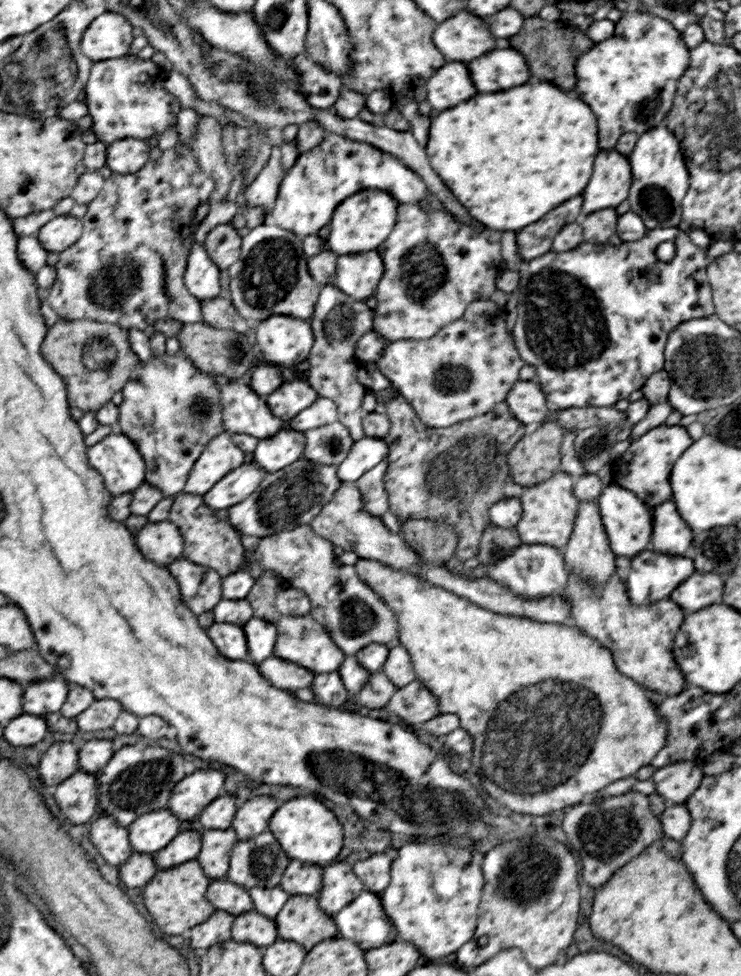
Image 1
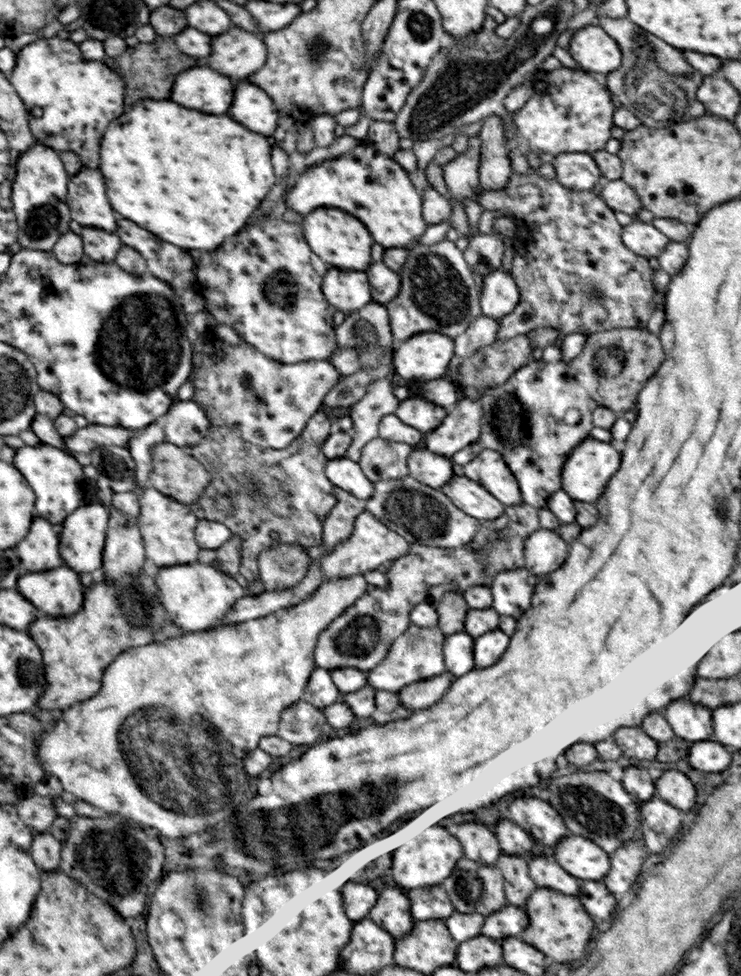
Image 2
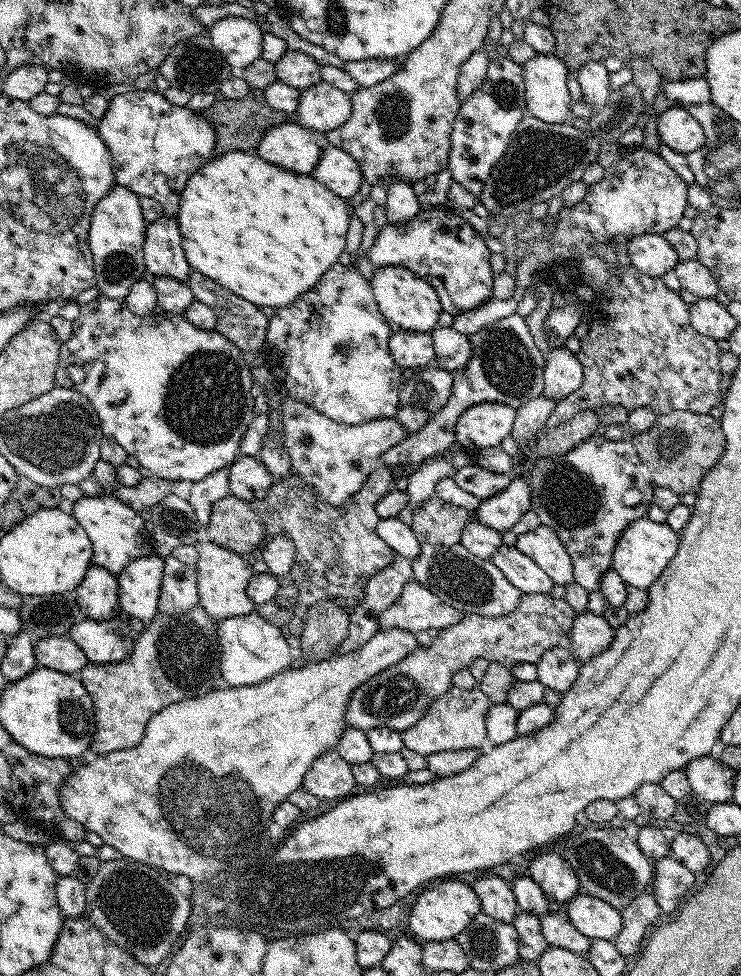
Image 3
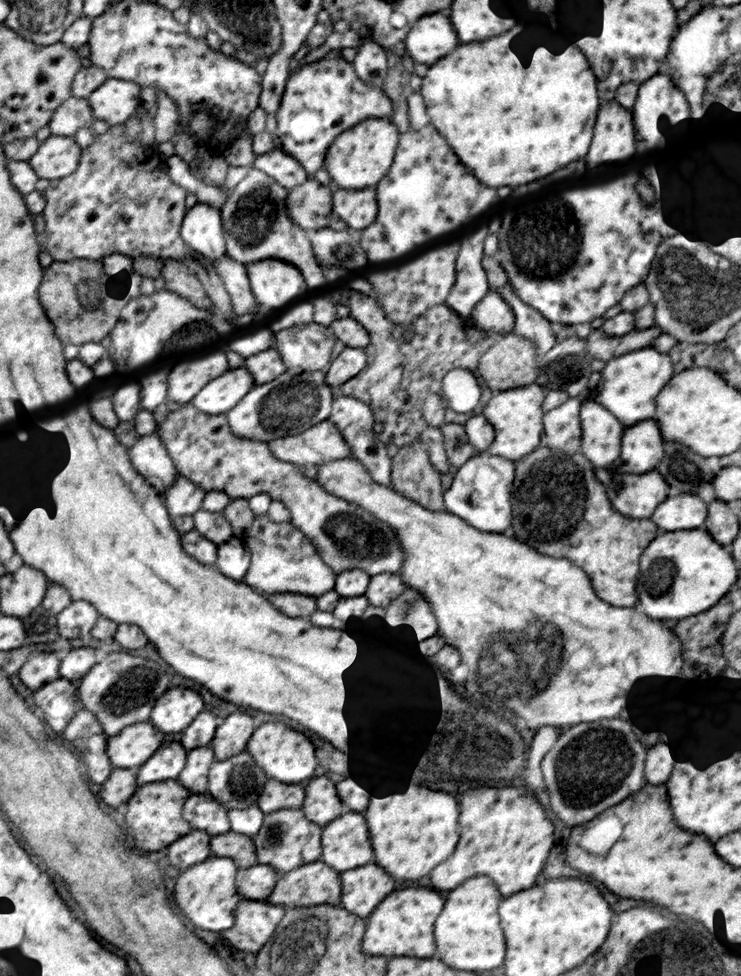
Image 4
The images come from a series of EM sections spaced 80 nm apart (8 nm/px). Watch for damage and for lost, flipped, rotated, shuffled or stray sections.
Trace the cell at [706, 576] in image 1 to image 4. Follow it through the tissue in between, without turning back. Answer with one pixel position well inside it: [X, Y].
[686, 512]

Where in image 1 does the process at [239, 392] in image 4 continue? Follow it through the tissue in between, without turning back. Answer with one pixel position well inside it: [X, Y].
[237, 486]

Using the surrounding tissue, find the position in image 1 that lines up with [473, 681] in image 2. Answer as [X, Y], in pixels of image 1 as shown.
[244, 668]

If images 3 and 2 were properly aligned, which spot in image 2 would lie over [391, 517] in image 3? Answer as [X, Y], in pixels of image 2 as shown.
[337, 457]

